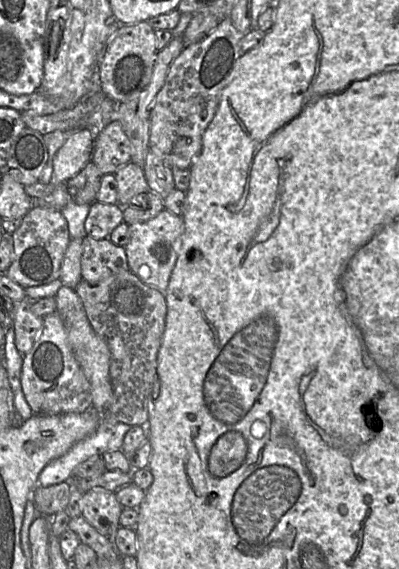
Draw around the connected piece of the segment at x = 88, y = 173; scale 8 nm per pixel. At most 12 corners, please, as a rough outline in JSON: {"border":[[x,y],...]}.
{"border":[[90,161],[66,182],[76,204],[92,205],[103,174]]}

